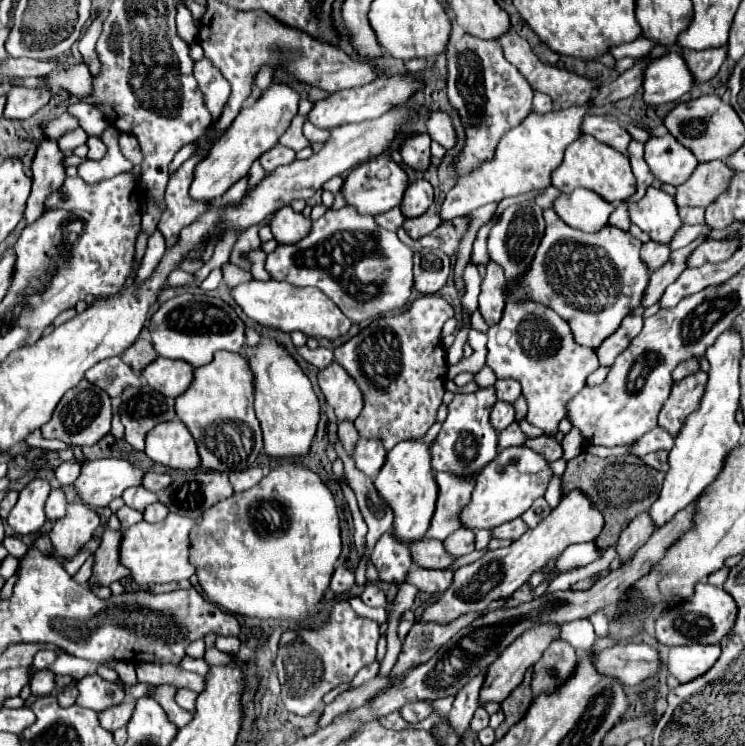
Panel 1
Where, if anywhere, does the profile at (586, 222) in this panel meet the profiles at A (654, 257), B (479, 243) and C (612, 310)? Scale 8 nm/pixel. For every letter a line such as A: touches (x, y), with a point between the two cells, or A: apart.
A: apart
B: apart
C: touches (576, 228)

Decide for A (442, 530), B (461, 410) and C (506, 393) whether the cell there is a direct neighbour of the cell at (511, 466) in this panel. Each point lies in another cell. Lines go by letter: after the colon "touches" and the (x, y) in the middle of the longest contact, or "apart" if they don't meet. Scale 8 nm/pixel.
A: touches (467, 503)
B: touches (486, 464)
C: apart

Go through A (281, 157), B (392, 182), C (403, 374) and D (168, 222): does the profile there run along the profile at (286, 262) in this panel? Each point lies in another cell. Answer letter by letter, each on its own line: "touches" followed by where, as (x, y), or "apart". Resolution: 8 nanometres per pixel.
A: apart
B: touches (359, 213)
C: touches (386, 313)
D: apart

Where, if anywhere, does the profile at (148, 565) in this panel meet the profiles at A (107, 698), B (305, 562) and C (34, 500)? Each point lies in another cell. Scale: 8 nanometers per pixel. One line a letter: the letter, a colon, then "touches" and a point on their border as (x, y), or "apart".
A: apart
B: touches (191, 548)
C: apart

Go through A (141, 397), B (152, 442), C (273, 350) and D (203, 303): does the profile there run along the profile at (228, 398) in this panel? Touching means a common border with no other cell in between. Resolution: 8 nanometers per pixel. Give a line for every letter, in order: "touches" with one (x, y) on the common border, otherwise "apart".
A: touches (174, 408)
B: touches (193, 439)
C: touches (253, 400)
D: touches (216, 352)

